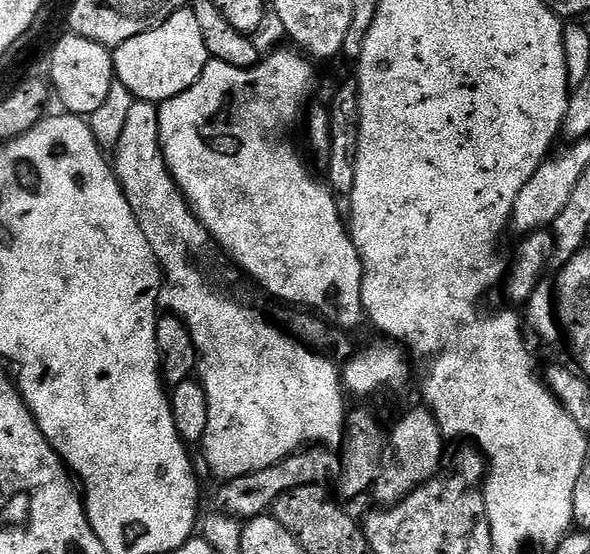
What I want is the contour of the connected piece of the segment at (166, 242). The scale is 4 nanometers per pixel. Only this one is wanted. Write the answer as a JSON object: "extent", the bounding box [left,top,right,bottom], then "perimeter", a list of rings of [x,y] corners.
{"extent":[115,102,333,478],"perimeter":[[[133,102],[129,108],[129,113],[125,116],[125,125],[121,128],[121,133],[117,136],[117,160],[115,159],[115,171],[117,180],[121,183],[121,188],[125,191],[127,202],[143,230],[147,234],[147,242],[151,242],[151,250],[155,254],[157,263],[161,266],[163,273],[163,283],[161,286],[160,303],[166,313],[179,316],[183,323],[189,327],[193,339],[197,341],[197,371],[203,390],[207,394],[207,434],[203,441],[205,448],[205,460],[213,464],[217,472],[222,472],[222,477],[232,478],[234,476],[246,476],[255,470],[263,470],[267,466],[275,466],[275,462],[286,460],[294,452],[302,451],[306,446],[313,446],[320,442],[322,445],[332,445],[333,440],[333,392],[329,389],[329,360],[325,354],[318,354],[312,347],[306,346],[297,339],[296,336],[285,332],[281,328],[276,328],[267,317],[261,312],[256,312],[253,308],[248,308],[245,304],[240,304],[237,300],[232,300],[229,296],[224,296],[203,273],[197,269],[197,256],[208,244],[211,244],[211,237],[201,225],[189,202],[182,194],[180,188],[173,180],[173,175],[169,173],[169,167],[165,164],[165,155],[161,153],[161,139],[159,138],[159,108],[153,102]]]}

